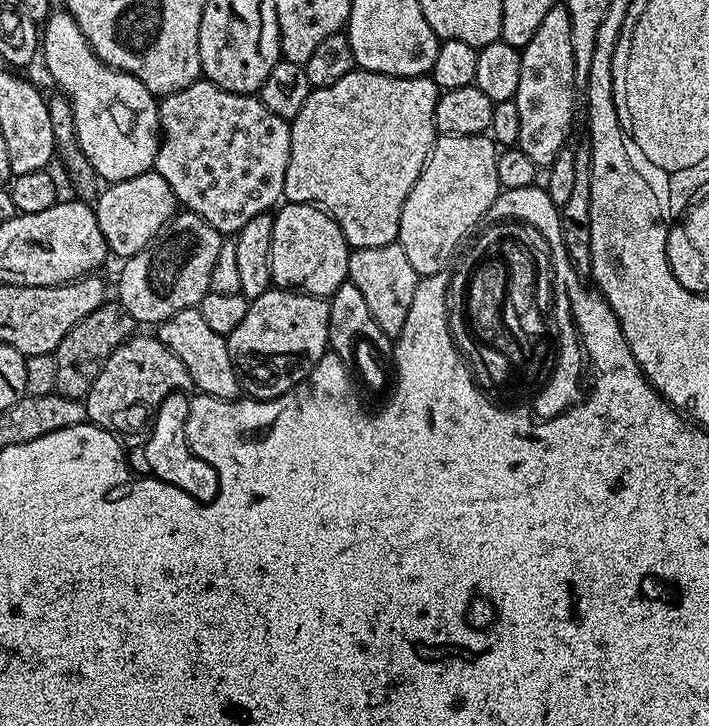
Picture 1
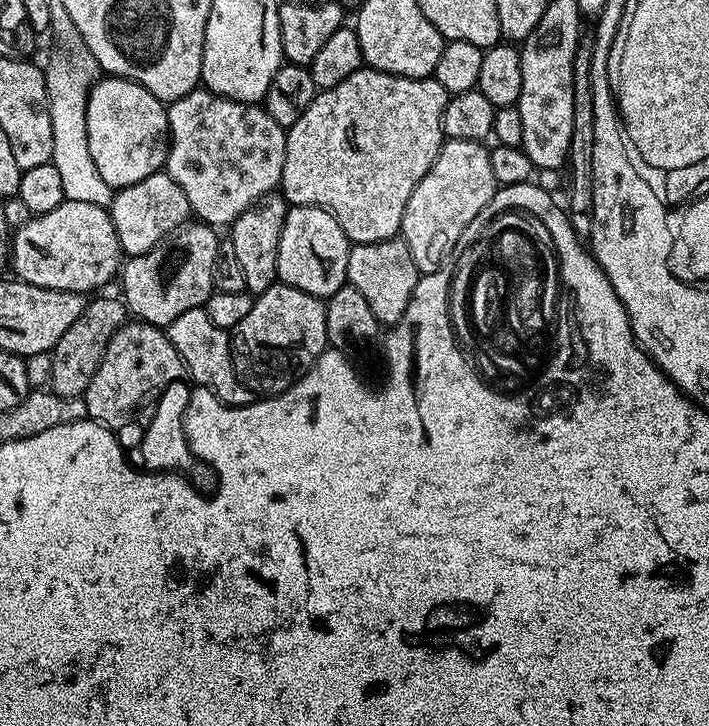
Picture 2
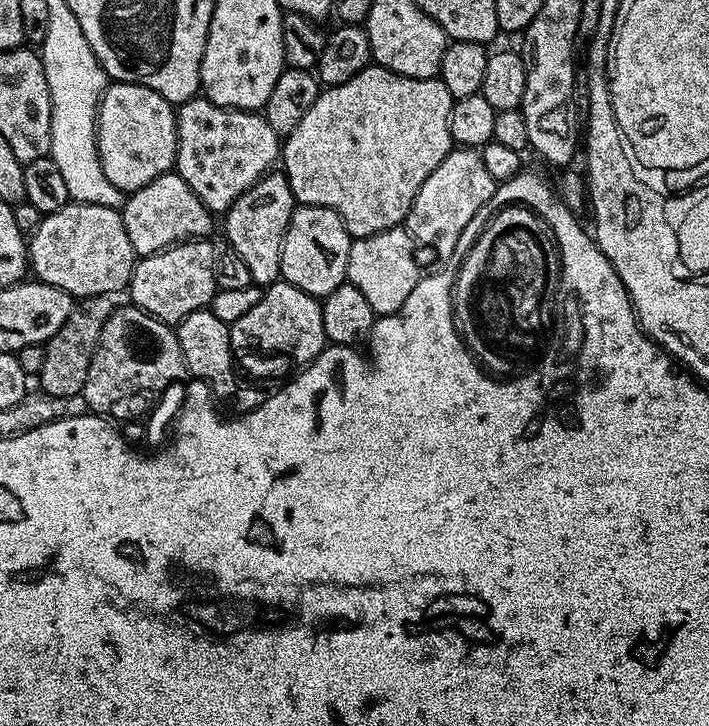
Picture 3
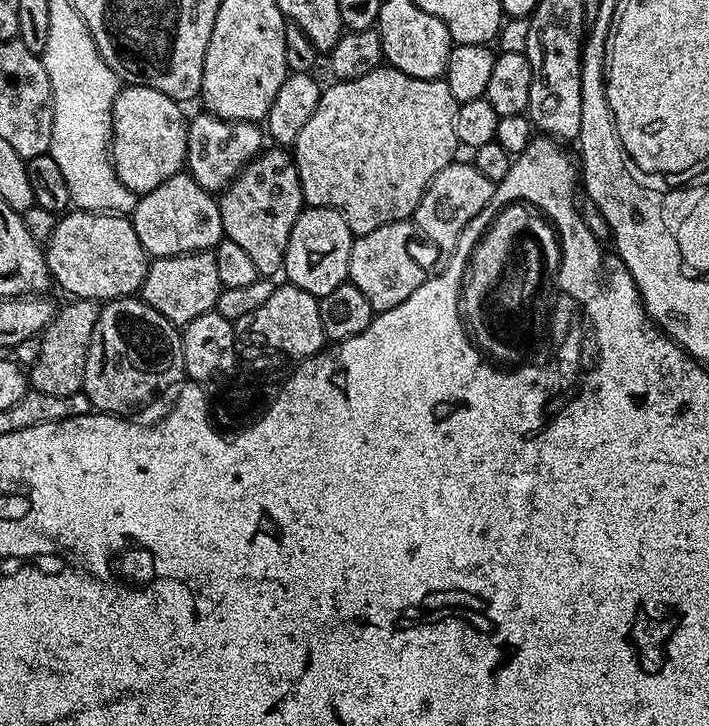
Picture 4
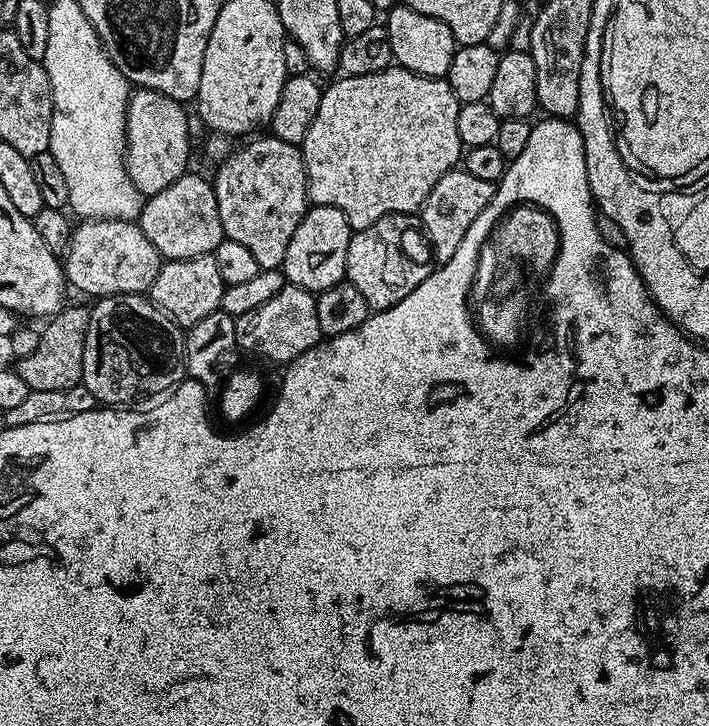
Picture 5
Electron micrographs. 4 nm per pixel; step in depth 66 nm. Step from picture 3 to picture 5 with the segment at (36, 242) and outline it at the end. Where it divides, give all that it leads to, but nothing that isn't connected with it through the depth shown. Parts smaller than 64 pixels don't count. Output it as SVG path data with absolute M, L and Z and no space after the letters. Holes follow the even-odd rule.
M84 220L73 227L62 263L67 283L91 298L134 296L147 293L158 278L162 257L136 220Z

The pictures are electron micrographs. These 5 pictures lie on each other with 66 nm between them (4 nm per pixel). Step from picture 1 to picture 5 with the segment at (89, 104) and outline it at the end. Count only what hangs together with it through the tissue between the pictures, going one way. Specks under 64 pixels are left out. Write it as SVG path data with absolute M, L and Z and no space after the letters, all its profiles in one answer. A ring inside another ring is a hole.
M136 88L129 95L126 110L126 146L124 165L130 174L130 182L144 197L166 190L170 182L178 182L189 171L188 131L189 113L184 112L181 101L149 88Z

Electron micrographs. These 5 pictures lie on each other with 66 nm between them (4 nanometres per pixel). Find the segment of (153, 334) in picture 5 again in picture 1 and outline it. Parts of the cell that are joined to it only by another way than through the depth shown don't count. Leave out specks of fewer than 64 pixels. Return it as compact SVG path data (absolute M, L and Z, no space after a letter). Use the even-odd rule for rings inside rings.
M133 334L125 344L118 346L118 350L106 358L98 378L94 378L94 386L90 386L84 400L84 408L91 423L117 433L140 428L144 423L149 423L150 417L168 393L192 388L192 379L190 374L186 374L186 366L174 358L172 351L155 335L140 335Z

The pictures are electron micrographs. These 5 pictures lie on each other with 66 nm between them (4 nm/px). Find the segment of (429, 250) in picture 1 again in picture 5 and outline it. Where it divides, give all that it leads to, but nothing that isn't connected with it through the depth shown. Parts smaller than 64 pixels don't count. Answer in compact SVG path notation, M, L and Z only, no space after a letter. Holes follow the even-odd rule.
M453 170L438 178L434 190L430 190L424 207L418 213L418 219L424 223L424 232L432 243L437 265L450 262L450 257L454 255L454 250L458 250L466 230L470 230L474 218L478 218L478 214L482 214L482 210L490 206L490 198L494 198L495 193L496 184L485 182L482 178L474 178L474 174L463 170Z

